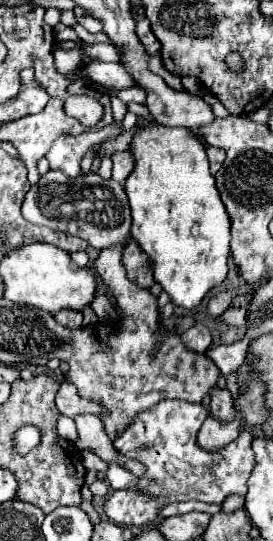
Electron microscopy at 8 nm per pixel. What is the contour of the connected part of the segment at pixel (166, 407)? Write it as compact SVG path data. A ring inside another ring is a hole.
M159 401L151 409L135 415L123 433L113 439L117 451L139 459L147 467L147 475L139 479L135 491L113 491L105 501L105 513L113 523L151 525L157 521L159 507L173 501L199 499L221 505L229 495L247 495L247 479L255 467L249 433L239 435L219 453L205 453L197 445L197 431L207 415L209 409L205 409L205 405Z

